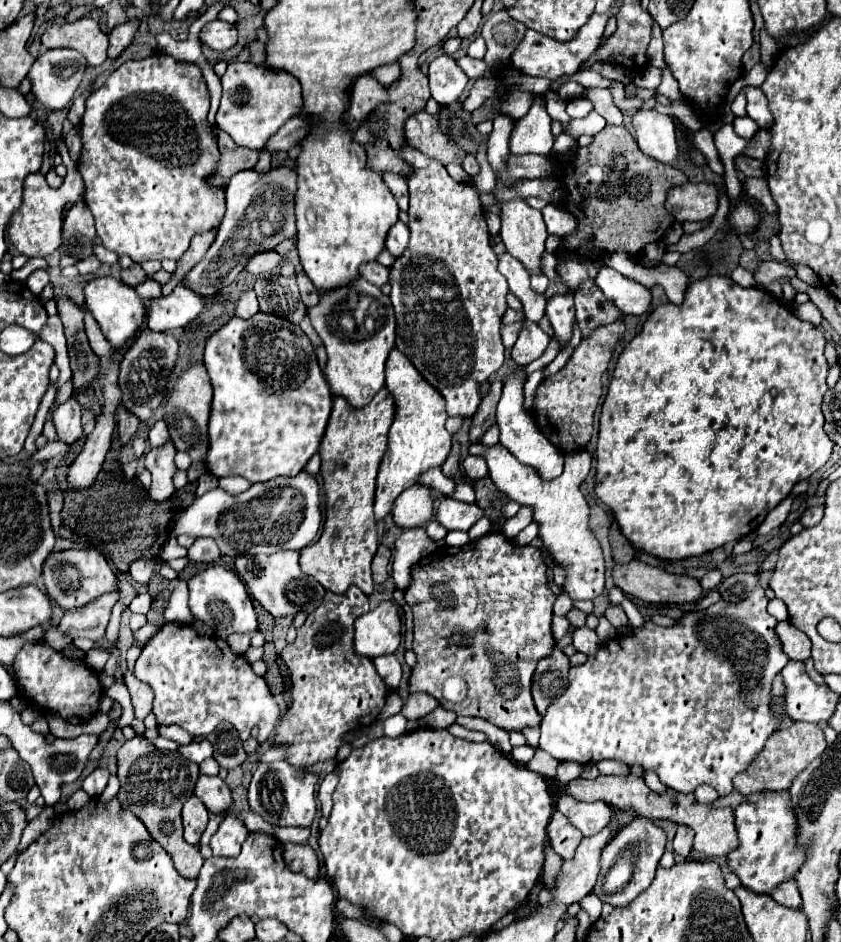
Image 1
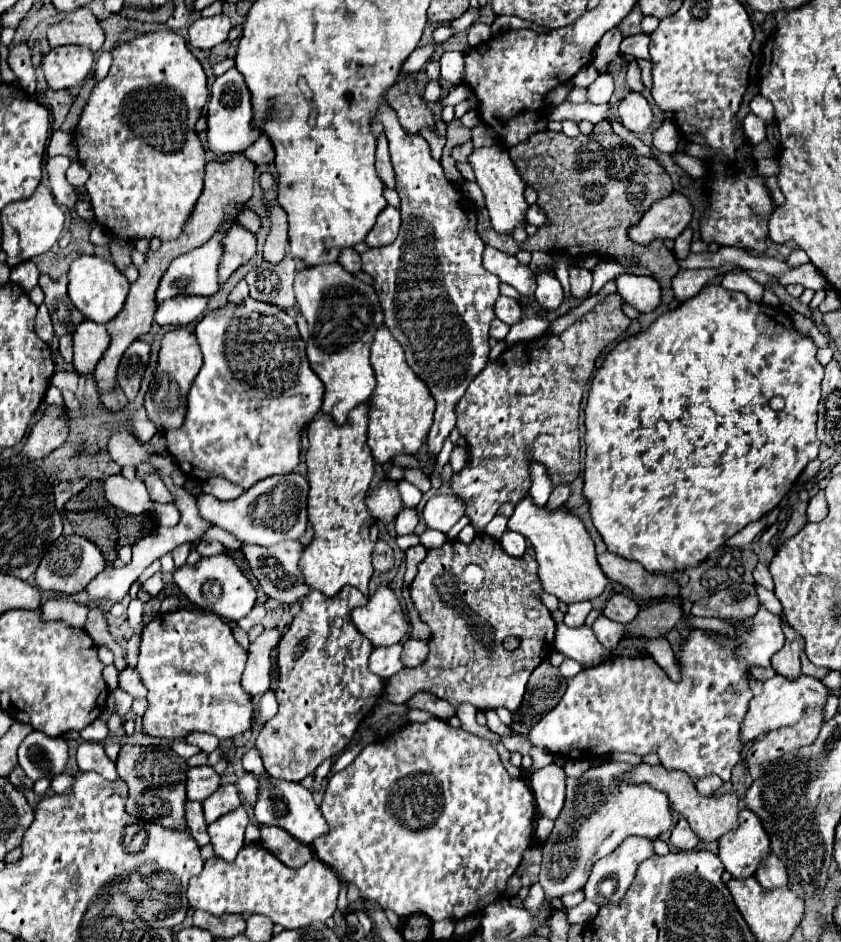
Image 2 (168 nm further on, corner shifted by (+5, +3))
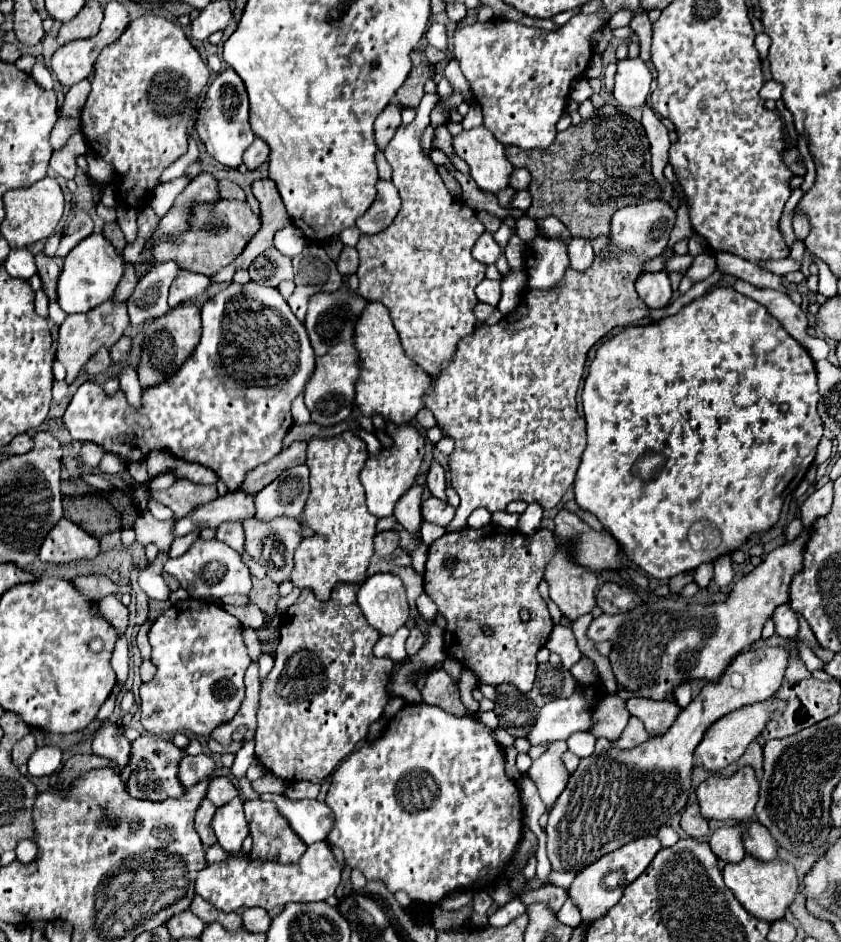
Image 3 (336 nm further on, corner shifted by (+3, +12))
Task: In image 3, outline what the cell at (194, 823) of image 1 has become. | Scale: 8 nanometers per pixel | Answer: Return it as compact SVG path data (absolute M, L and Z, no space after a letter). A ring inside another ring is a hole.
M205 799L195 815L195 829L197 829L205 849L209 849L213 843L217 843L217 837L213 835L213 829L211 829L211 819L213 819L215 811L217 809L213 807L213 803L209 803L209 799Z

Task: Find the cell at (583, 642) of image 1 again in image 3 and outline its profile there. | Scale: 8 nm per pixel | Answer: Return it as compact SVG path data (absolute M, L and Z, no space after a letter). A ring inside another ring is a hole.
M803 529L799 537L795 537L791 543L781 545L773 549L765 561L753 569L749 575L739 579L729 597L721 603L687 603L687 601L675 601L675 599L663 599L655 603L643 603L631 611L623 611L619 615L601 615L593 619L589 627L589 639L595 643L611 641L611 653L609 663L613 669L613 675L625 691L635 693L635 697L653 699L653 701L665 701L669 693L675 691L677 685L687 681L719 681L729 663L739 655L743 649L751 647L757 639L761 639L761 631L767 619L773 617L773 611L789 601L789 585L793 577L803 569L803 553L807 547L807 541L811 537L809 529Z

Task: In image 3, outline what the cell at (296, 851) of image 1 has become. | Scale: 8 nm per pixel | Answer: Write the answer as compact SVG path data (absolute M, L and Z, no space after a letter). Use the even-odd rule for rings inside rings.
M247 799L245 819L253 837L253 849L249 853L251 859L295 863L305 853L307 845L301 843L299 835L295 835L295 831L289 827L287 819L277 813L275 803Z

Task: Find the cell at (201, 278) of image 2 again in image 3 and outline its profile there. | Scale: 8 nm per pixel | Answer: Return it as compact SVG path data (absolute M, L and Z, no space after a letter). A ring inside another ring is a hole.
M163 263L161 267L149 271L149 275L139 279L133 295L127 299L129 325L145 323L169 311L167 293L169 285L177 277L177 271L177 263Z

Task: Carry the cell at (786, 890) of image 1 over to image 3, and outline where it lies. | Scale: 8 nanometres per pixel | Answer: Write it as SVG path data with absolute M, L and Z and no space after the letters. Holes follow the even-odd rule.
M751 819L743 831L743 843L745 851L761 861L773 861L777 859L777 843L769 835L767 827L761 827L757 819Z

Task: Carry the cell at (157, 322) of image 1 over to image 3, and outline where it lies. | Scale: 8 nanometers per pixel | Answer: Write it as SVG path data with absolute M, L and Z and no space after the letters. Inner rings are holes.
M181 269L169 291L169 307L177 307L177 303L191 301L197 295L203 295L207 291L207 285L209 285L207 275Z

